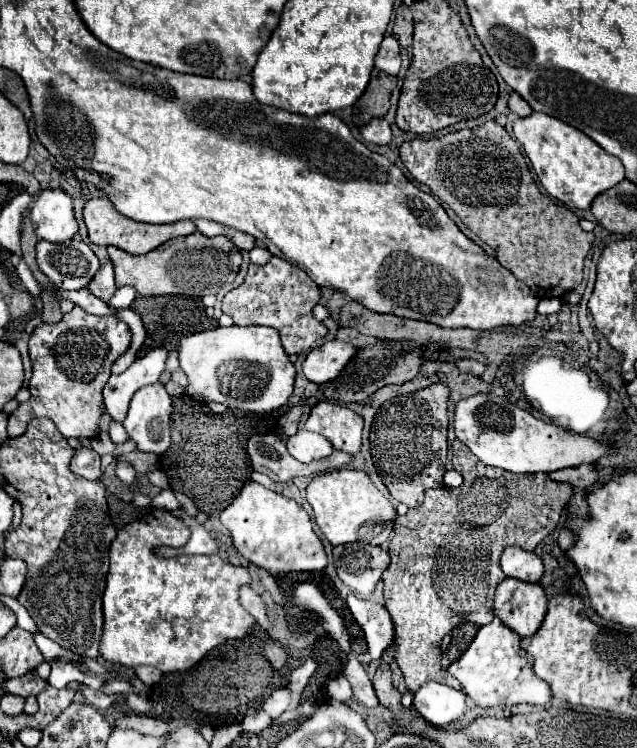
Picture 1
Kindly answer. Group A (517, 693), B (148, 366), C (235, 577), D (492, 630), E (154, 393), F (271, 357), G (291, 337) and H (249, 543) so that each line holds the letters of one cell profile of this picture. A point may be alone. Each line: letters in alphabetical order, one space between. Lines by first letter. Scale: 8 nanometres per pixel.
A D
B
C
E
F
G
H

